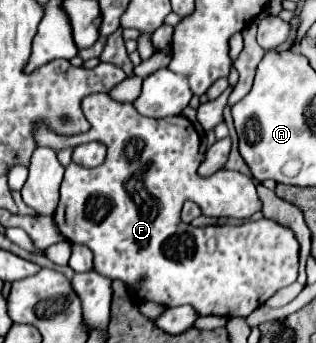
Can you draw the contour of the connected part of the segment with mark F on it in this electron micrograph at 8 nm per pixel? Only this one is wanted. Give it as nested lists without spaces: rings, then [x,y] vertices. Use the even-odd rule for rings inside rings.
[[[89,95],[81,103],[91,129],[81,135],[61,137],[39,127],[35,131],[35,141],[47,145],[55,151],[77,147],[81,143],[99,141],[107,147],[107,159],[95,169],[85,169],[79,165],[65,167],[65,177],[61,183],[61,201],[55,211],[55,223],[65,239],[73,243],[83,243],[95,253],[95,269],[109,279],[121,279],[127,287],[135,285],[145,277],[137,301],[157,301],[167,307],[191,305],[199,309],[199,315],[221,315],[221,317],[247,317],[257,307],[261,307],[271,295],[281,287],[297,281],[299,273],[299,241],[295,233],[271,219],[248,220],[245,225],[210,225],[191,227],[179,217],[185,201],[195,201],[203,215],[211,217],[241,217],[247,219],[261,209],[261,201],[255,189],[253,177],[239,171],[219,169],[209,177],[197,173],[205,155],[199,153],[199,139],[193,123],[183,115],[167,119],[151,119],[137,113],[131,103],[113,101],[109,95]]]

